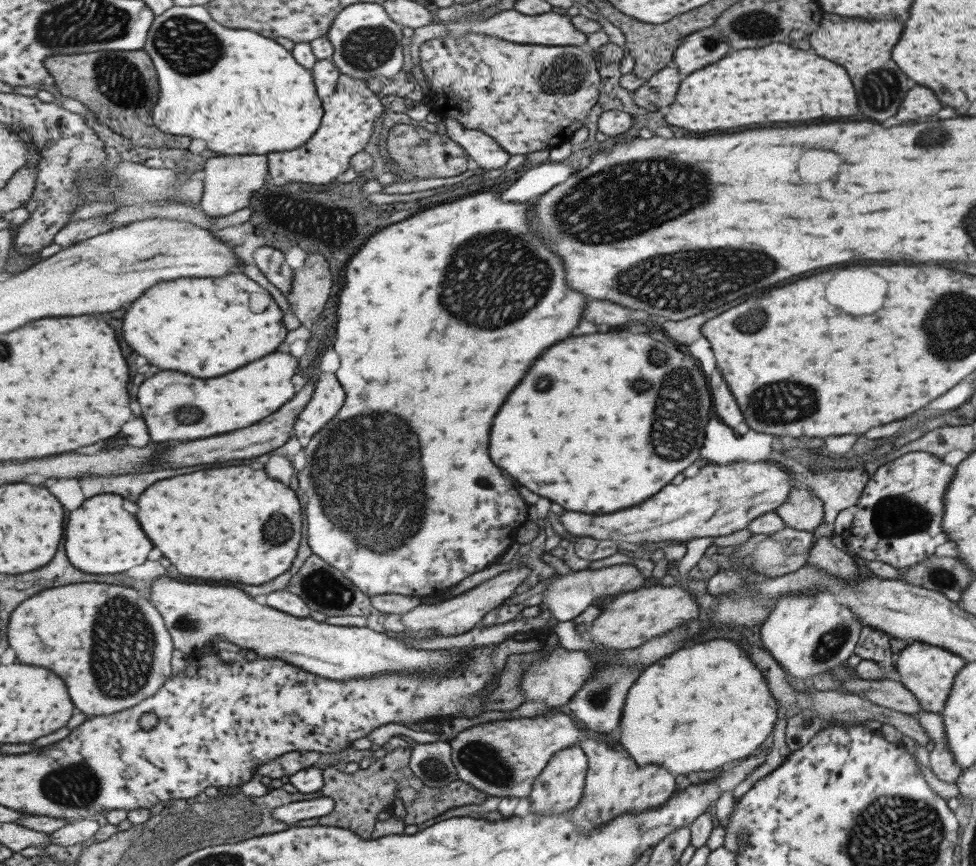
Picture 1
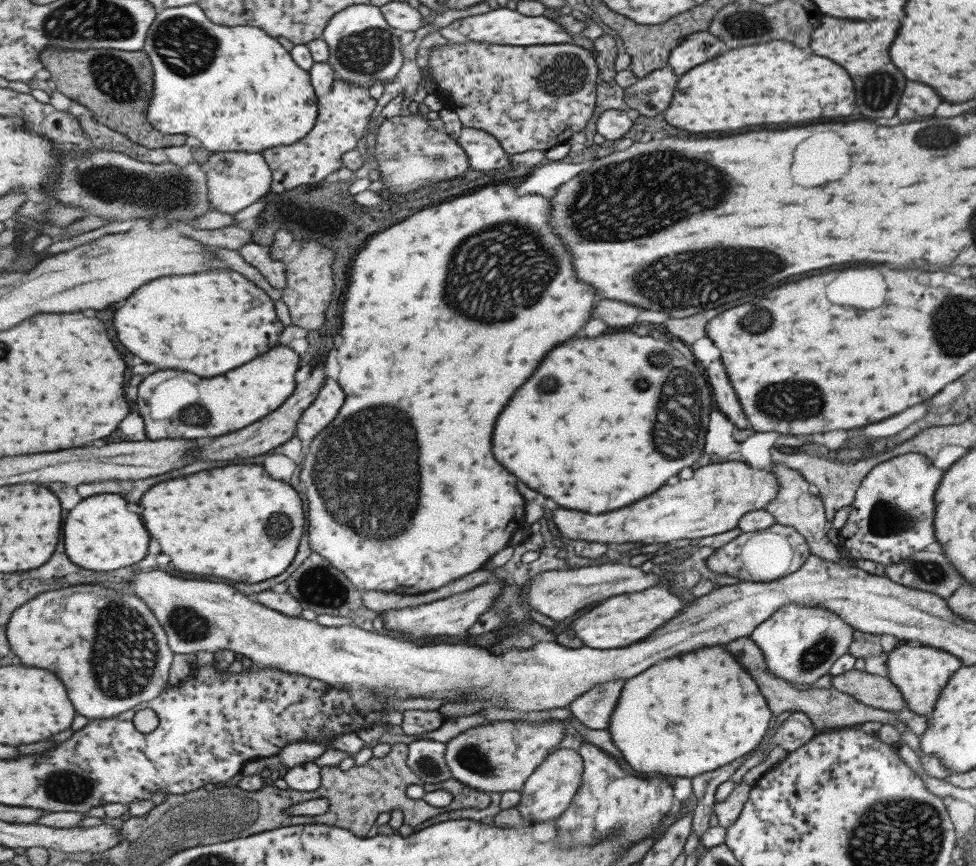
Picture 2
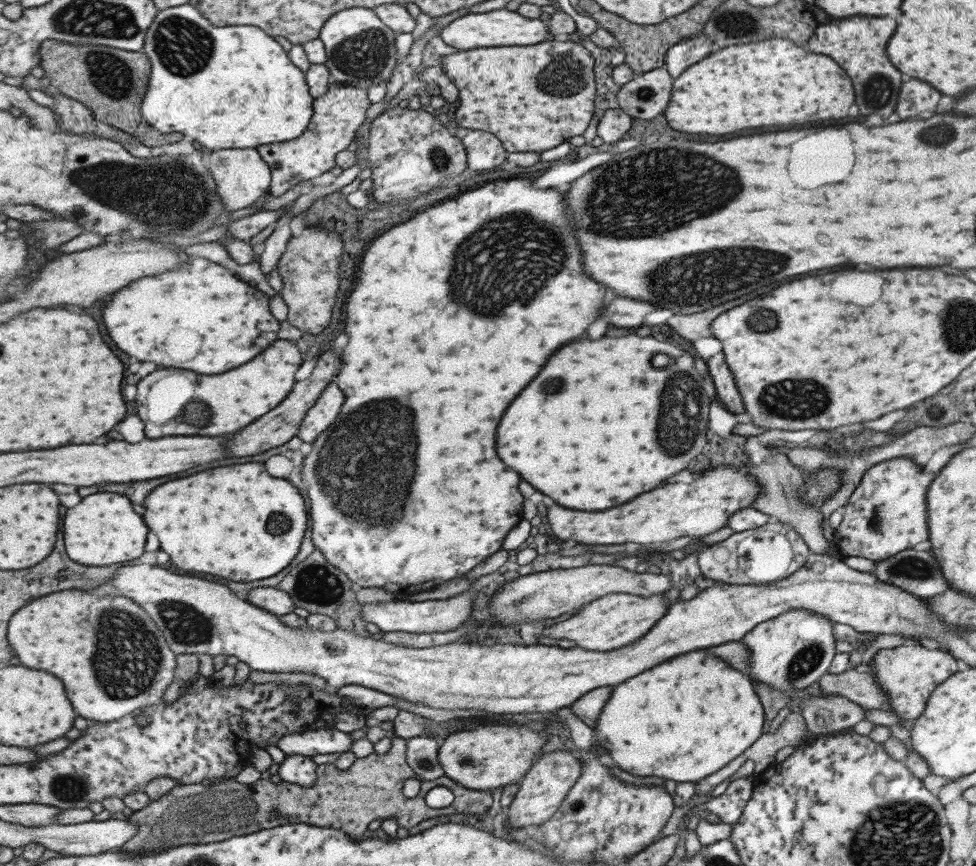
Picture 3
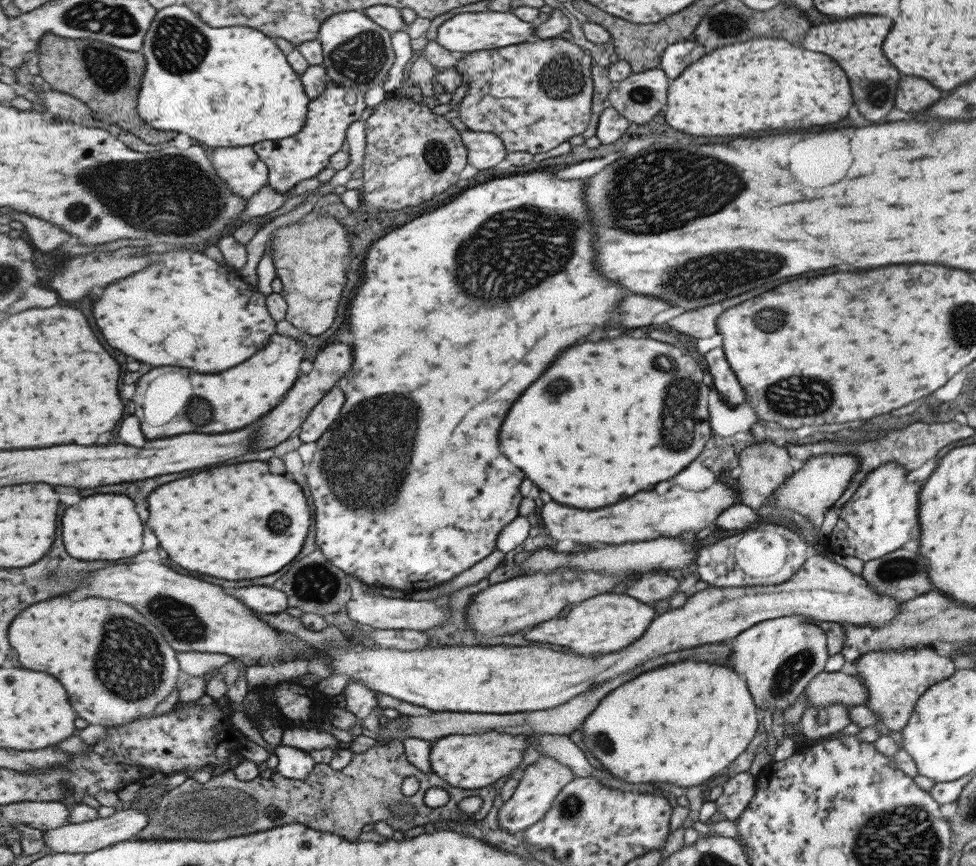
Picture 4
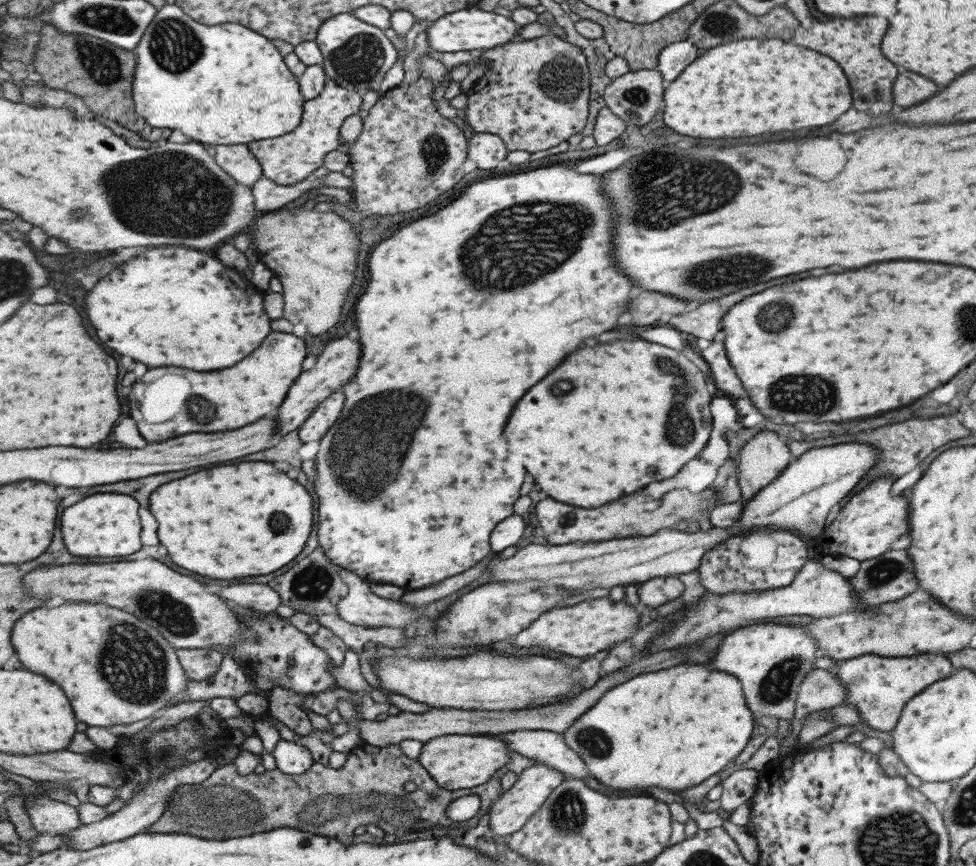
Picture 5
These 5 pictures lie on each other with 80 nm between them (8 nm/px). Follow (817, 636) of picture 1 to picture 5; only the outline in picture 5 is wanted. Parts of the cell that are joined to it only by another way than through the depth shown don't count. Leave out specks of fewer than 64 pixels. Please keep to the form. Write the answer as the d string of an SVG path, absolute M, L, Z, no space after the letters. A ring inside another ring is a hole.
M771 621L755 622L752 626L734 630L725 635L716 647L709 668L726 672L739 681L745 704L753 716L774 716L789 721L793 717L800 680L812 670L813 659L820 656L814 638L804 629Z

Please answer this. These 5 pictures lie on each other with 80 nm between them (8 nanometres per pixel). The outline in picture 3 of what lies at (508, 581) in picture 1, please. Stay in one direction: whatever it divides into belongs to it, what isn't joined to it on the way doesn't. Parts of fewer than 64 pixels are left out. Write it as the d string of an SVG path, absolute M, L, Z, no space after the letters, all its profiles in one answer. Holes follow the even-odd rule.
M469 593L457 595L445 600L428 600L423 602L391 601L384 603L365 603L362 605L363 619L373 623L382 632L403 631L408 633L442 633L467 624L473 616L474 600Z

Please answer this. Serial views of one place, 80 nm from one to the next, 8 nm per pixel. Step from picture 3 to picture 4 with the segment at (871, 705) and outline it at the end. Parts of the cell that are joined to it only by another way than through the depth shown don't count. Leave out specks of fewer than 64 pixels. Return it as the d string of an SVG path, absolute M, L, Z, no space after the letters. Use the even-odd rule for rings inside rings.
M818 672L803 691L805 709L807 706L827 706L828 704L864 705L867 698L863 683L853 675L836 672Z

